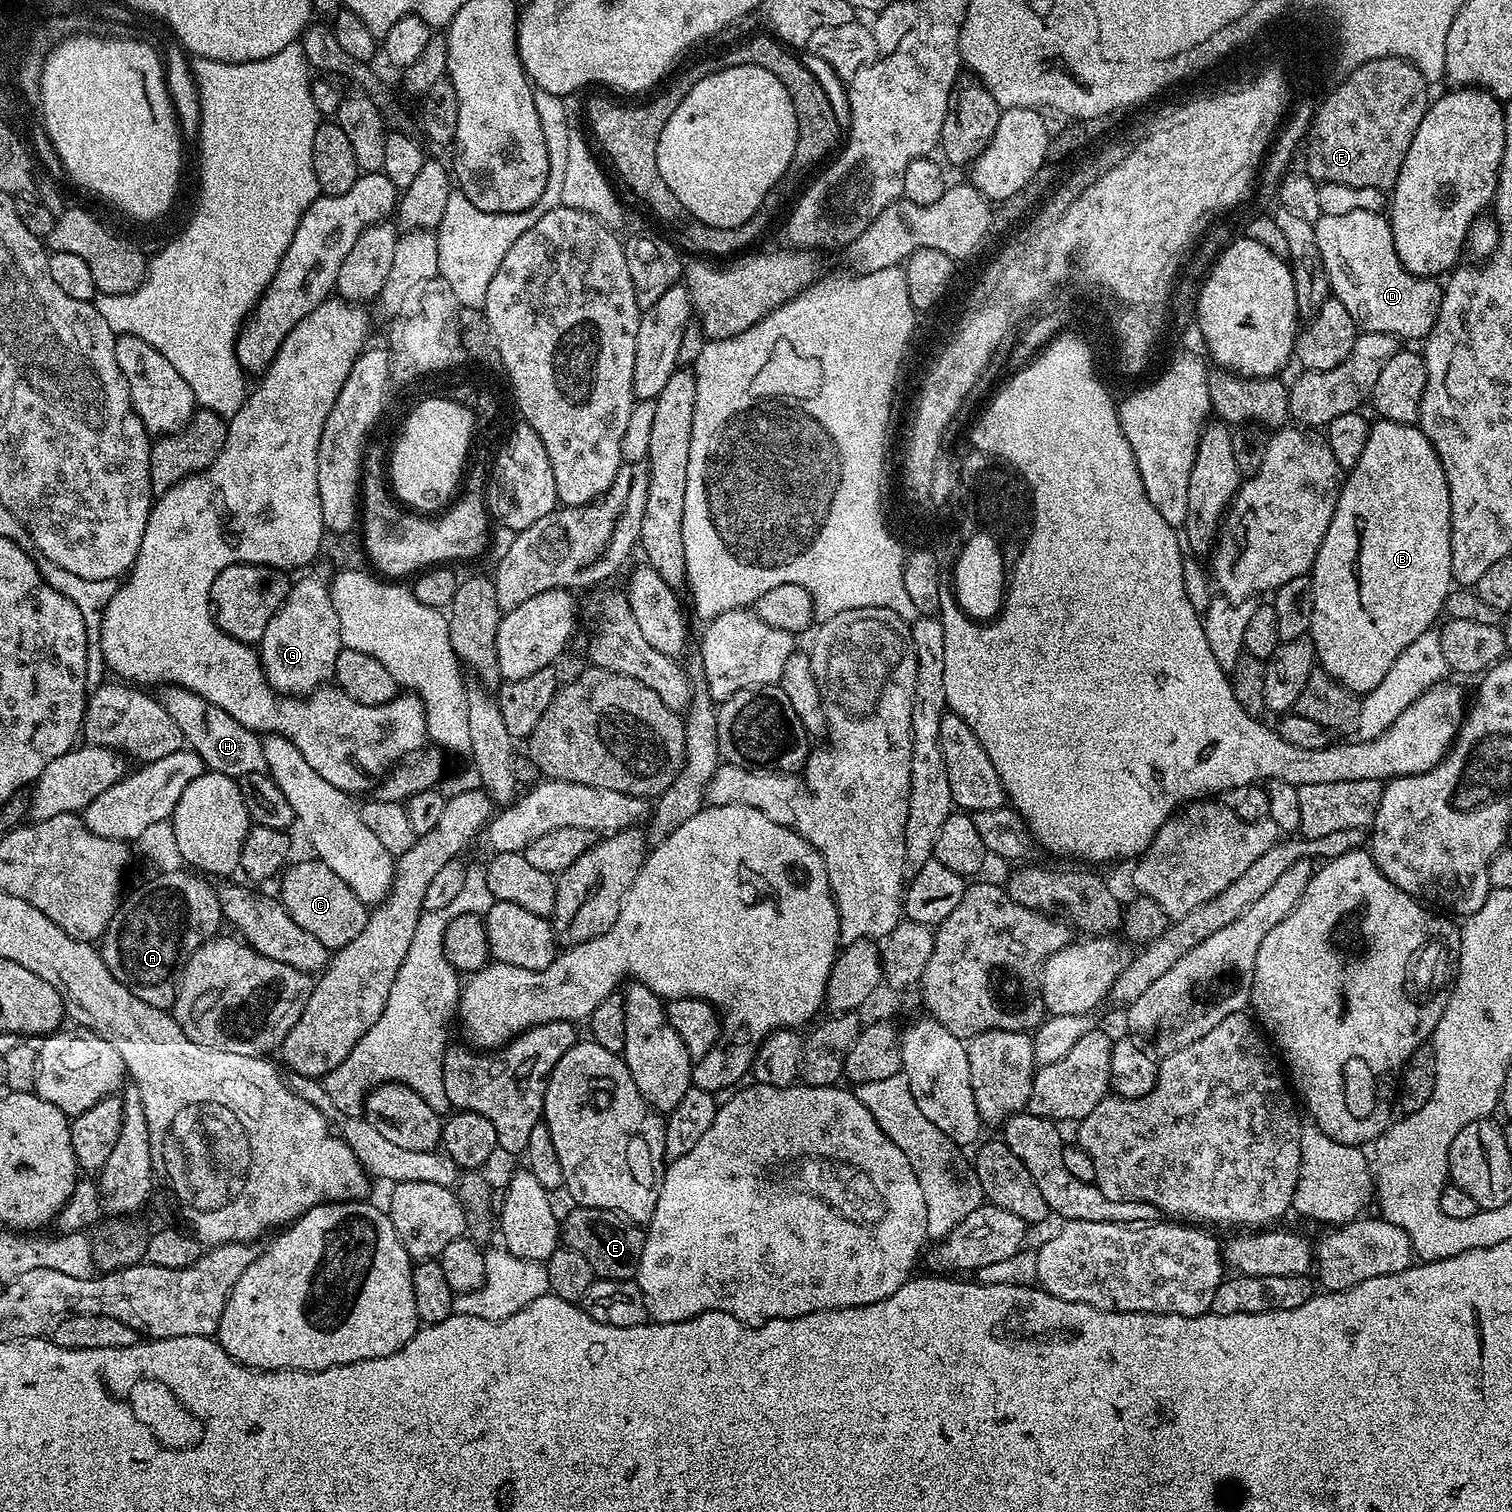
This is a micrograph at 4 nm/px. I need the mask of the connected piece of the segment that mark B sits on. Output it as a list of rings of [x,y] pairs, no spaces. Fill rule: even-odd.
[[[1383,418],[1377,419],[1368,429],[1366,446],[1362,450],[1358,462],[1347,473],[1346,479],[1340,485],[1340,497],[1336,503],[1334,518],[1330,518],[1326,538],[1322,538],[1322,546],[1318,546],[1316,561],[1312,563],[1310,573],[1312,581],[1312,630],[1310,639],[1316,646],[1316,659],[1323,671],[1329,672],[1335,680],[1340,681],[1342,686],[1346,686],[1350,691],[1357,694],[1374,690],[1374,686],[1378,686],[1378,682],[1382,682],[1382,678],[1386,678],[1390,666],[1394,666],[1394,658],[1398,658],[1398,654],[1402,654],[1402,650],[1406,650],[1406,646],[1410,646],[1410,642],[1414,642],[1414,638],[1418,638],[1418,634],[1429,631],[1441,619],[1447,596],[1454,589],[1452,567],[1450,566],[1451,533],[1452,511],[1450,510],[1448,479],[1434,446],[1420,431],[1419,427],[1411,424],[1399,424]]]

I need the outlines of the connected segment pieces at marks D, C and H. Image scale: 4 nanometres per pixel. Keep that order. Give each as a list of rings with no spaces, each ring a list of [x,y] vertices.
[[[1353,210],[1351,214],[1321,215],[1316,219],[1316,241],[1322,254],[1328,283],[1335,299],[1350,310],[1361,329],[1370,332],[1386,332],[1404,340],[1416,340],[1427,337],[1436,325],[1436,316],[1440,313],[1441,285],[1435,279],[1415,276],[1402,266],[1394,250],[1394,234],[1387,215],[1370,210]]]
[[[317,858],[294,864],[283,873],[279,881],[280,892],[278,891],[278,899],[290,914],[290,918],[294,918],[294,922],[298,922],[302,930],[314,934],[314,938],[318,938],[318,942],[322,942],[322,946],[330,950],[354,942],[354,938],[362,934],[362,926],[366,926],[369,913],[358,894],[354,894],[354,890],[350,890],[350,886],[346,886],[342,878],[338,878],[329,866]]]
[[[175,686],[161,687],[158,699],[160,705],[170,714],[170,718],[178,722],[185,745],[198,753],[207,771],[237,778],[251,772],[265,771],[261,737],[242,726],[238,718],[230,718],[230,714],[226,714],[222,706],[214,706],[214,702],[206,702],[206,698]]]

